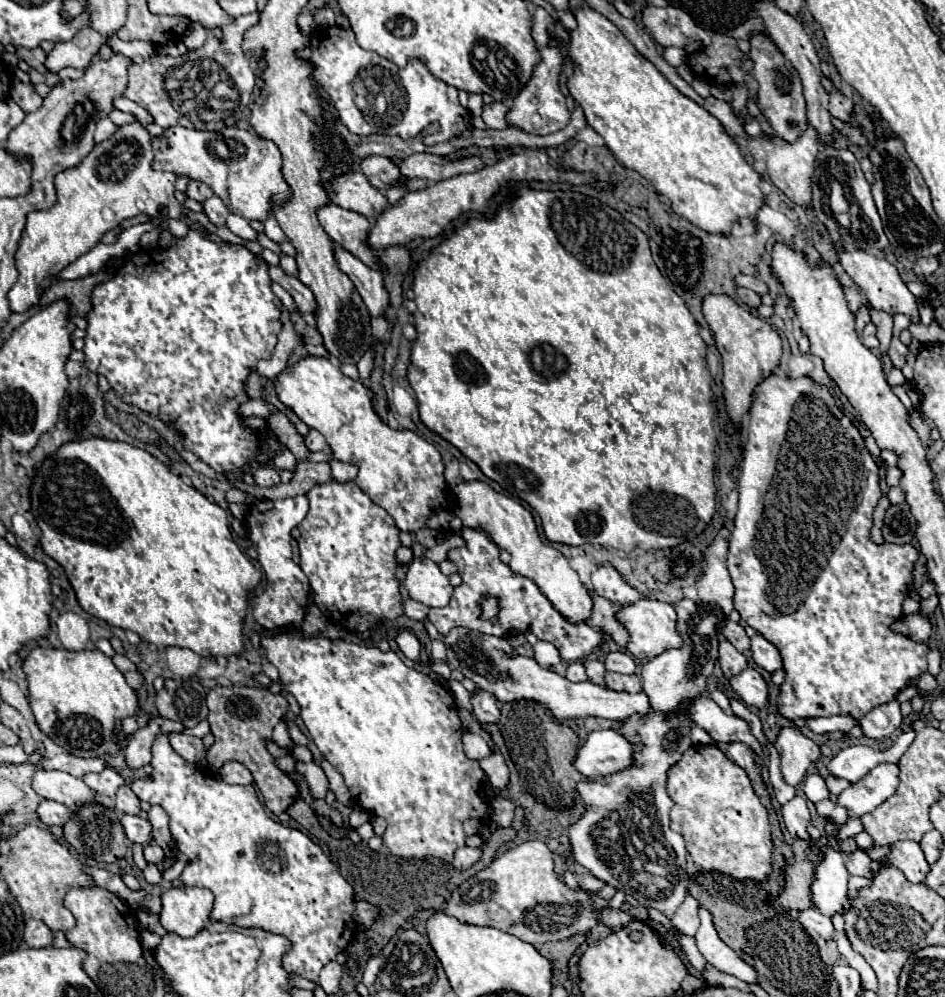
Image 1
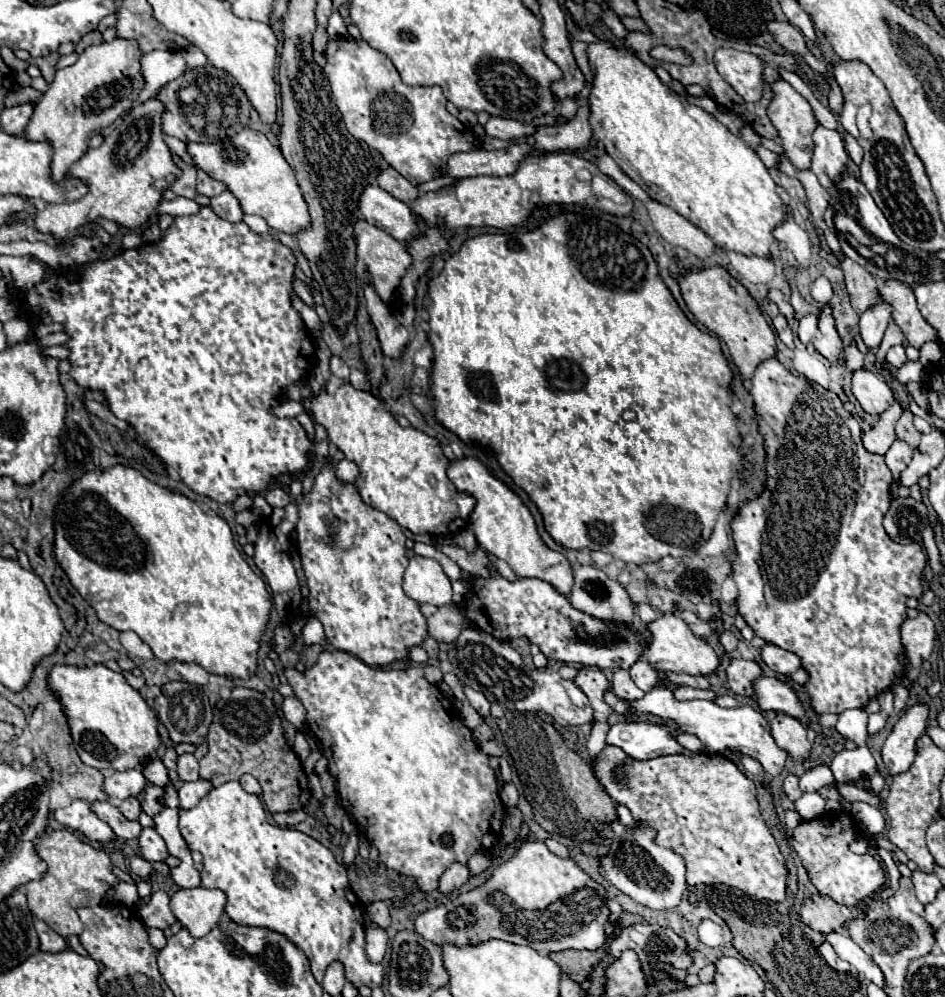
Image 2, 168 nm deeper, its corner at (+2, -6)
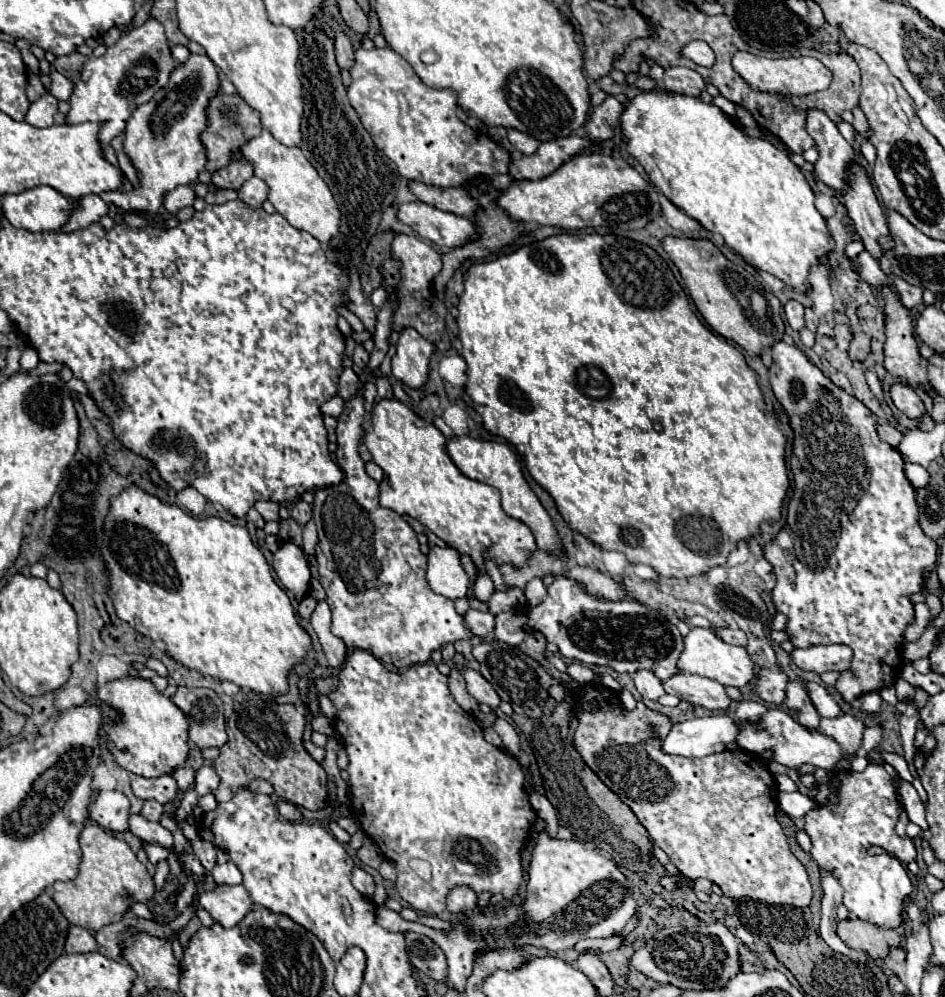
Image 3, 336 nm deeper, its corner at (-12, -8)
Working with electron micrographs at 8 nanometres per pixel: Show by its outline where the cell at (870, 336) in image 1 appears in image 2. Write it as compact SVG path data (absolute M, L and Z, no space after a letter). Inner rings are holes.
M877 297L875 307L861 313L861 321L859 321L861 339L869 349L879 347L879 343L883 339L883 333L885 333L891 319L893 319L891 317L891 305L885 303L881 297Z

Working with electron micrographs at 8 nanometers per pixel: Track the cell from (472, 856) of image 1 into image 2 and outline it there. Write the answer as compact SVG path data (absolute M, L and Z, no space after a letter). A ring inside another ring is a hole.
M453 863L453 865L441 875L441 879L439 879L439 893L441 893L441 895L451 893L451 891L463 887L463 885L467 883L467 879L469 879L467 867L461 865L461 863Z

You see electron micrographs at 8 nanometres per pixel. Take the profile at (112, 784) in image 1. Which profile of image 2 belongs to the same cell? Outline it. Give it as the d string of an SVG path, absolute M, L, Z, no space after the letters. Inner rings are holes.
M139 769L111 773L105 777L105 793L111 799L127 799L131 795L139 795L147 785L147 779Z

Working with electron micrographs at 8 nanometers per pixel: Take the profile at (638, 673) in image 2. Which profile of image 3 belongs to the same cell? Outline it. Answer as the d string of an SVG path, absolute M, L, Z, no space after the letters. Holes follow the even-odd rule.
M675 673L663 681L663 689L669 695L677 695L683 701L701 705L705 709L727 709L731 699L725 695L723 685L693 673Z

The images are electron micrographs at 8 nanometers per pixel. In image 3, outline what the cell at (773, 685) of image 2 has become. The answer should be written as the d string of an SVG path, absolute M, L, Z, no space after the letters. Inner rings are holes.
M809 681L809 683L805 683L805 691L807 691L811 703L815 705L815 709L817 709L817 713L819 713L821 717L833 719L833 717L839 717L839 715L841 715L841 709L839 709L837 701L825 691L823 685Z

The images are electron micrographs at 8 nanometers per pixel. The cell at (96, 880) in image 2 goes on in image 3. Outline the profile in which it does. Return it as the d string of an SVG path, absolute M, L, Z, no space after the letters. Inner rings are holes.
M89 823L79 835L79 847L79 875L67 883L53 883L53 901L59 905L61 913L71 925L95 933L101 927L119 921L125 909L133 903L153 897L153 879L125 841L109 835L99 825Z

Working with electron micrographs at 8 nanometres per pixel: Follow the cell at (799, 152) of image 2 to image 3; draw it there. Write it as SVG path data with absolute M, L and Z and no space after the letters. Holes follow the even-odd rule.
M807 109L807 133L813 137L819 159L813 163L815 177L827 187L845 189L845 167L857 157L855 149L843 139L837 125L819 109Z

